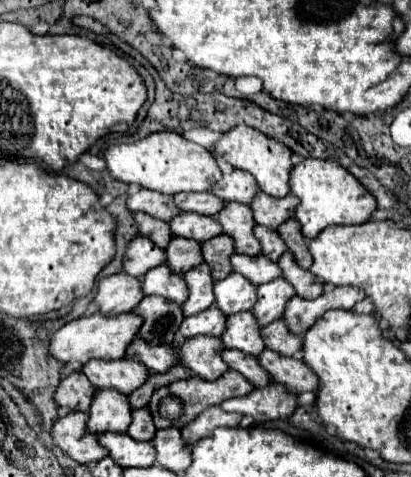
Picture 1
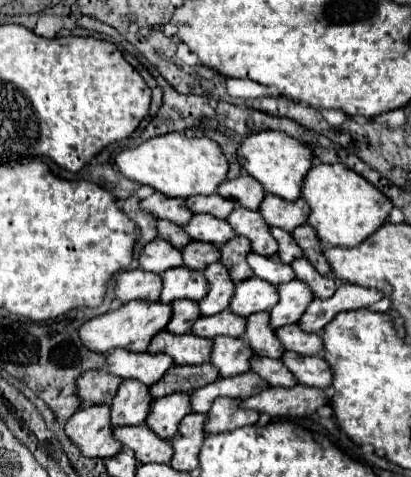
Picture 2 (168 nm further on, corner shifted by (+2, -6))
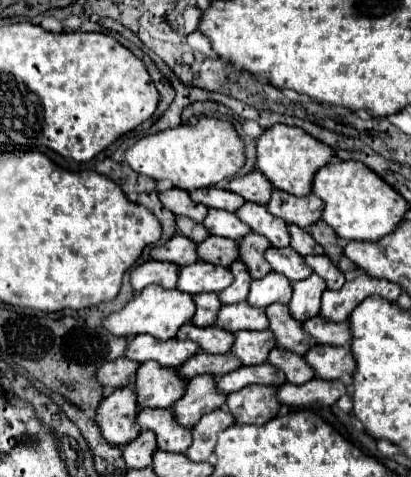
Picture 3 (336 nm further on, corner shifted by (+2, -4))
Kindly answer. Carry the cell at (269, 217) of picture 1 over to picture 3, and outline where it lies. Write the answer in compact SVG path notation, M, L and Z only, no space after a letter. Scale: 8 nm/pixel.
M274 189L272 199L266 205L266 209L274 217L280 217L286 223L298 225L302 229L306 229L308 225L312 225L314 221L320 219L322 207L324 207L324 203L314 193L310 193L306 197L294 197L294 195L288 195L278 189Z

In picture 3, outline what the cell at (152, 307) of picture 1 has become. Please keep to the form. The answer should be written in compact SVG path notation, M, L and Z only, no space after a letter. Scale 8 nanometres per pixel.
M200 293L200 295L194 295L192 299L196 303L196 313L194 313L190 323L196 327L212 325L218 309L222 307L222 303L218 301L218 295L216 293Z

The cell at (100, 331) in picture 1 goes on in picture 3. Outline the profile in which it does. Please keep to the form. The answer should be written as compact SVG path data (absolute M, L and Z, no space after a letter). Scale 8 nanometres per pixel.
M148 285L138 295L134 295L124 309L110 313L102 321L102 325L114 337L134 337L140 333L148 333L148 335L156 337L158 341L168 341L176 335L176 331L184 323L188 323L192 319L194 311L196 311L196 307L194 307L192 295L182 293L178 289L162 289L158 285Z

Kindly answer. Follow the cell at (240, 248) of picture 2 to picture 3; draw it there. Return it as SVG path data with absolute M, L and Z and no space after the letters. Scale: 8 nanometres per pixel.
M248 233L238 243L238 259L246 265L246 269L254 279L262 279L264 275L270 273L270 265L262 257L268 247L270 247L268 239L260 233Z

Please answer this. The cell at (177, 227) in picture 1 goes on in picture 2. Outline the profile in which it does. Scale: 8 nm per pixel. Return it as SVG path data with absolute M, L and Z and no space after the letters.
M208 213L194 215L190 223L184 227L184 231L194 239L194 241L206 241L206 243L216 243L218 247L234 239L238 233L218 217L212 217Z

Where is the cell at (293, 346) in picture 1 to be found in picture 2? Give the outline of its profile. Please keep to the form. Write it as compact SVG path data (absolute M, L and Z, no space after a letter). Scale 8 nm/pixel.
M298 323L284 325L284 327L276 329L276 335L282 341L286 351L296 351L300 355L318 355L320 351L324 351L322 335L302 331Z

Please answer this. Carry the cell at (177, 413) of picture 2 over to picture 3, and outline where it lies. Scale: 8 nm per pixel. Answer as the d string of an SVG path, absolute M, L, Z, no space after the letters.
M192 377L192 381L186 383L184 395L170 407L174 413L174 419L182 427L194 427L200 417L212 409L222 407L226 397L222 393L216 393L214 389L214 377Z

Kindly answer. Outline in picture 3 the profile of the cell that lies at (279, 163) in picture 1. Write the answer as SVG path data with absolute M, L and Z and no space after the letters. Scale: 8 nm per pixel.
M274 125L266 129L256 141L256 167L268 177L268 181L276 189L282 189L296 197L310 193L314 173L320 167L324 167L332 155L334 151L328 145L316 141L306 131L298 127L288 127L288 125Z

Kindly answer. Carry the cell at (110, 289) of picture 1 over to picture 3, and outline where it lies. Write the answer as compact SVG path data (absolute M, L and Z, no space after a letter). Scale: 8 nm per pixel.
M146 261L138 265L130 273L132 289L138 293L146 285L160 285L164 289L174 289L178 279L178 265L174 263L160 263L160 261Z

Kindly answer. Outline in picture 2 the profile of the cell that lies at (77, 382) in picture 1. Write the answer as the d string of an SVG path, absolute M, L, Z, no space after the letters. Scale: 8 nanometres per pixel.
M88 371L78 379L78 395L80 399L90 405L110 403L120 387L122 379L116 375L110 375L108 371Z

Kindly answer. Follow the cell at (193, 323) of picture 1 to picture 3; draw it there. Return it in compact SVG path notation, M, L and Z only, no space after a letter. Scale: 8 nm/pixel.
M246 301L234 305L222 305L216 317L216 327L236 333L236 331L264 331L268 329L268 319L262 309L250 307Z

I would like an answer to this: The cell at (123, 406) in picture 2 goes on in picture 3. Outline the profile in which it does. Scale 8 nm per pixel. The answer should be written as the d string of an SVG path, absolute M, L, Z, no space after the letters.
M146 361L136 371L136 401L140 409L168 409L184 393L186 381L172 367L160 367L156 361Z

